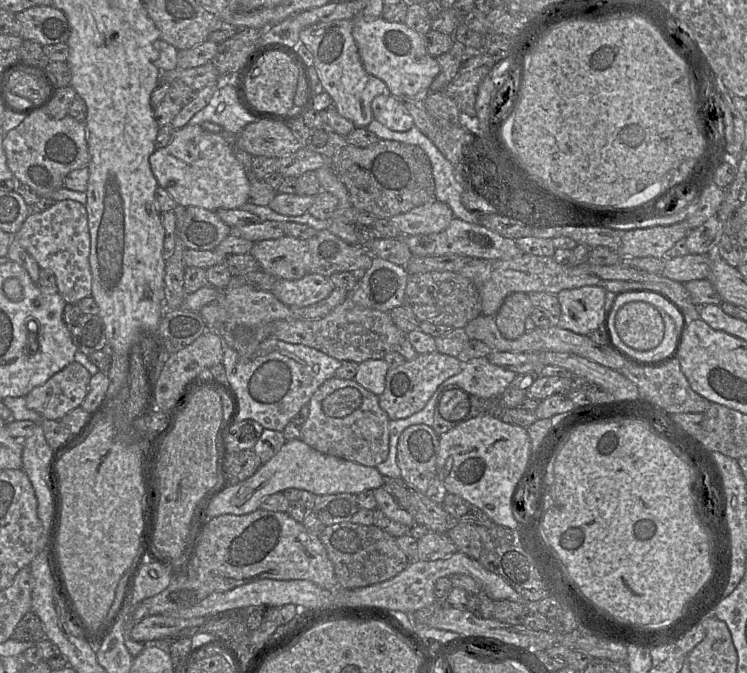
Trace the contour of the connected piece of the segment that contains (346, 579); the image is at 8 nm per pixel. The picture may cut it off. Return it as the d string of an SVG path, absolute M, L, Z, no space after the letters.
M351 521L325 526L319 535L333 564L339 587L355 589L389 580L403 571L410 558L399 548L396 538L375 525Z

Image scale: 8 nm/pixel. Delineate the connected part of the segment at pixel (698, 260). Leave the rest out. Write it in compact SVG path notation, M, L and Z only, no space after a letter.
M688 253L681 257L664 259L661 274L669 279L686 283L708 278L709 271L709 255Z

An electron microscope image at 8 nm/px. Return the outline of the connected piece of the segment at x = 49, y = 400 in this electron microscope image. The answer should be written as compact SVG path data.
M73 361L55 373L45 384L32 389L25 396L26 406L39 413L43 419L60 420L71 410L81 406L88 394L91 376L83 365Z

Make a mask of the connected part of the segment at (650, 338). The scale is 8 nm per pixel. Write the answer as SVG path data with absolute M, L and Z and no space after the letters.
M643 301L624 304L616 314L615 327L620 339L638 351L656 348L664 337L664 322L659 311Z

